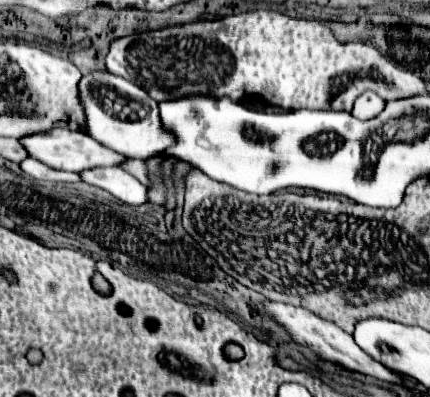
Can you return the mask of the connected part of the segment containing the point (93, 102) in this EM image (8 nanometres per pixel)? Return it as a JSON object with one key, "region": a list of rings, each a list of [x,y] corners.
{"region":[[[96,70],[82,76],[80,88],[82,88],[82,106],[86,110],[88,132],[94,140],[106,144],[108,148],[114,148],[116,152],[122,152],[124,156],[130,158],[148,160],[160,156],[176,142],[174,132],[162,126],[158,102],[154,102],[134,82],[122,80],[120,76],[110,74],[108,70],[104,72]]]}

